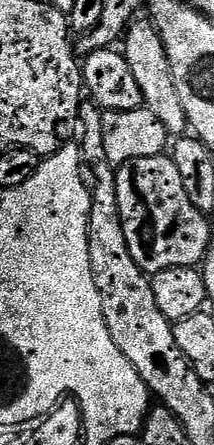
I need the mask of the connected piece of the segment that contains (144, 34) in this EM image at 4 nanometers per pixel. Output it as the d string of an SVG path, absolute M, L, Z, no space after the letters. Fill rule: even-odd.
M145 18L134 19L133 23L126 29L123 38L123 55L131 66L135 80L144 96L146 107L152 109L163 122L168 131L175 136L184 135L188 131L189 123L187 121L187 100L184 93L177 86L173 76L175 68L169 61L165 44L162 36L152 19Z

